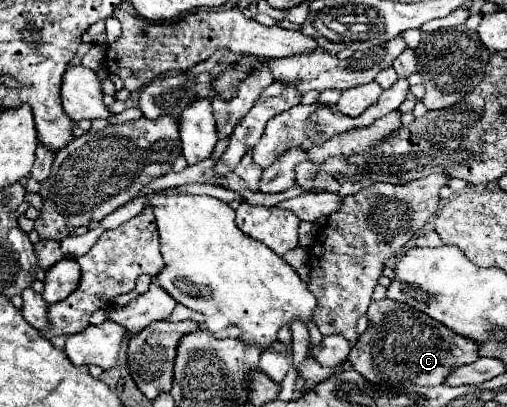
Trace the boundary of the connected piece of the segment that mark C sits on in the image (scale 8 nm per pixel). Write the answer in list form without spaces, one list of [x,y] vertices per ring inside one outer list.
[[[389,299],[371,301],[367,317],[369,327],[351,349],[347,361],[369,383],[385,383],[393,389],[403,389],[405,385],[441,385],[457,367],[479,359],[479,343],[447,329],[439,321],[409,305]]]

